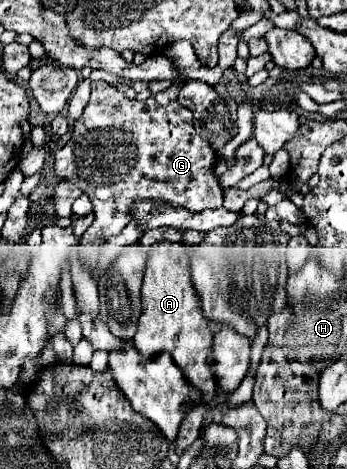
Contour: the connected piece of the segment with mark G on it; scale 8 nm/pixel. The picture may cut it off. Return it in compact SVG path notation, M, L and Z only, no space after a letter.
M92 81L90 101L84 107L84 113L80 115L80 119L76 121L70 141L54 155L56 175L60 179L66 179L78 185L90 197L94 205L96 219L90 231L82 235L82 245L86 247L82 251L84 255L82 263L86 269L94 269L94 261L98 261L98 251L94 247L100 245L106 237L120 233L132 221L132 205L136 203L136 199L170 201L172 205L184 207L192 213L222 205L224 191L218 185L218 179L214 175L216 153L194 131L190 109L182 109L182 105L178 105L176 97L180 87L182 83L176 83L162 93L154 93L146 101L136 101L136 99L128 99L118 89L110 87L106 81Z

